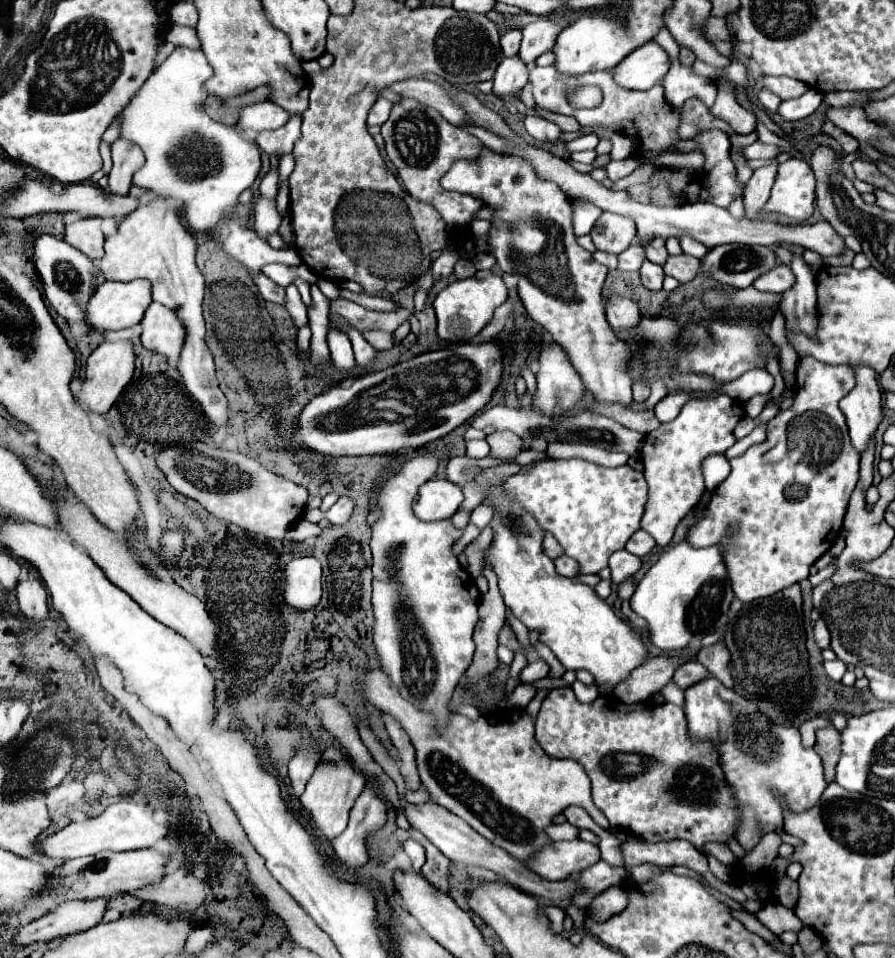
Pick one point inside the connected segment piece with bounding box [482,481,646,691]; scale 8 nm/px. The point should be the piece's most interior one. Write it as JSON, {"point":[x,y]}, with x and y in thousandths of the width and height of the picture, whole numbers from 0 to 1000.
{"point":[651,659]}

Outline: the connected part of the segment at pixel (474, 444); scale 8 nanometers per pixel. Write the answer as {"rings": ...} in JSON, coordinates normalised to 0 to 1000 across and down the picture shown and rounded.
{"rings":[[[530,458],[530,460],[521,460],[521,469],[523,469],[523,477],[530,479],[539,479],[547,473],[547,467],[543,462],[543,458]]]}

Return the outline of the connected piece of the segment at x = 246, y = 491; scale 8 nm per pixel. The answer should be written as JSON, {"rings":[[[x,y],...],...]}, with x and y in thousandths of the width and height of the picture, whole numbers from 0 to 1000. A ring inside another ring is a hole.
{"rings":[[[226,460],[192,465],[177,473],[177,490],[206,519],[221,523],[230,533],[266,548],[291,563],[315,563],[317,554],[337,540],[344,513],[295,490],[286,479],[264,471],[248,471]]]}

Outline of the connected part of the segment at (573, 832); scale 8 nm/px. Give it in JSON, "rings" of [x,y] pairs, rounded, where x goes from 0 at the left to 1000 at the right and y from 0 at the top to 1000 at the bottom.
{"rings":[[[628,859],[628,861],[615,861],[610,865],[612,874],[617,878],[637,878],[637,876],[644,876],[646,874],[646,865],[637,859]]]}

